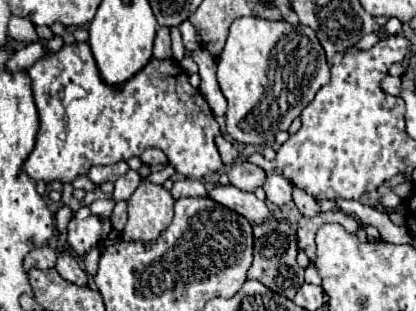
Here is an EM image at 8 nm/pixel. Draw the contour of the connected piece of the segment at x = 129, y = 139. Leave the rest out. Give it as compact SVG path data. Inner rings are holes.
M74 43L64 45L58 53L46 53L28 69L28 75L32 79L40 129L36 145L24 161L22 171L34 181L52 183L58 179L72 183L78 175L86 175L92 165L126 161L138 157L146 147L160 147L184 177L200 179L222 167L222 159L214 145L214 137L220 133L218 123L200 91L188 83L188 75L172 59L152 59L122 87L106 87L106 83L98 79L98 69L94 67L88 43ZM66 83L84 87L90 97L100 97L100 117L96 119L98 105L94 103L90 111L94 113L90 119L90 131L66 131L66 111L60 101Z

